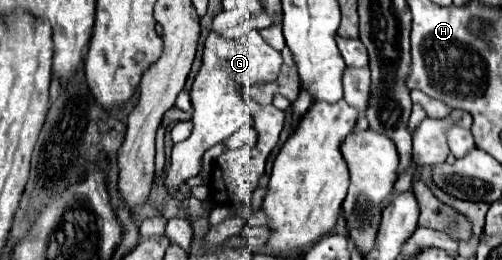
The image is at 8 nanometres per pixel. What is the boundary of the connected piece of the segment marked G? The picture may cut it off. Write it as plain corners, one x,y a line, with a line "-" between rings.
257,29
249,31
245,37
237,41
225,41
217,35
207,37
205,49
203,49
203,63
201,69
191,85
191,103
193,103
193,133
189,139
175,143
171,165
167,169
165,187
169,193
179,191
179,187
201,173
203,167
203,153
223,143
227,137
231,137
235,131
239,131
243,125
253,123
253,115
247,109
247,93
245,87
253,87
257,83
273,81
279,75
281,61
279,51
275,51
271,45
263,41

